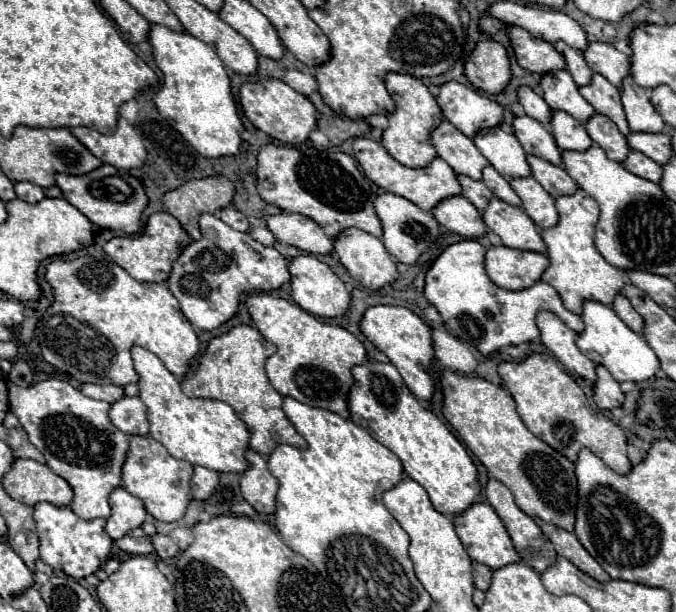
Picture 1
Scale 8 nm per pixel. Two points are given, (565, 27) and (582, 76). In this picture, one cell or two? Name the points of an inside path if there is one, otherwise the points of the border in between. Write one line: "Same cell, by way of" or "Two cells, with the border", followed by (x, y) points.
Two cells, with the border (554, 44), (558, 41), (563, 41), (564, 43), (570, 45), (570, 47), (573, 47), (574, 49), (580, 51), (580, 53), (584, 54)

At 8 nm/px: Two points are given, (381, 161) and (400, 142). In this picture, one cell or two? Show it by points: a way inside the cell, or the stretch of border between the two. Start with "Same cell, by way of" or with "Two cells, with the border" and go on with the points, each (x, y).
Two cells, with the border (381, 140), (388, 153), (398, 163), (402, 163), (406, 167), (427, 167), (438, 156)

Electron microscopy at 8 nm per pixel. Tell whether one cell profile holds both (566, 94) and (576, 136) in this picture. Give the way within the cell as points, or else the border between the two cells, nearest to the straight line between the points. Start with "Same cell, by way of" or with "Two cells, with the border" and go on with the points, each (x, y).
Two cells, with the border (553, 112), (565, 111), (566, 113), (572, 115), (574, 119), (577, 119), (578, 121), (580, 121), (580, 123), (584, 124)

